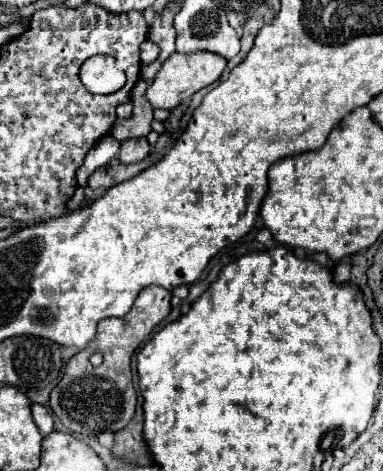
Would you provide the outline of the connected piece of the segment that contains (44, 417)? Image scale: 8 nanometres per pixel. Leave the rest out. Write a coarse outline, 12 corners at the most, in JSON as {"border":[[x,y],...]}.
{"border":[[31,405],[43,435],[53,431],[53,415],[45,405]]}

